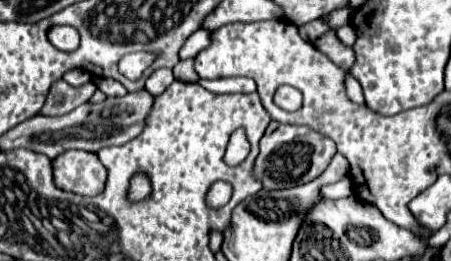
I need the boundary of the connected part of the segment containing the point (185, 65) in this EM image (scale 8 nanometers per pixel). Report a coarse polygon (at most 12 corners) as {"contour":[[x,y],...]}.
{"contour":[[193,60],[175,66],[175,78],[193,82]]}

